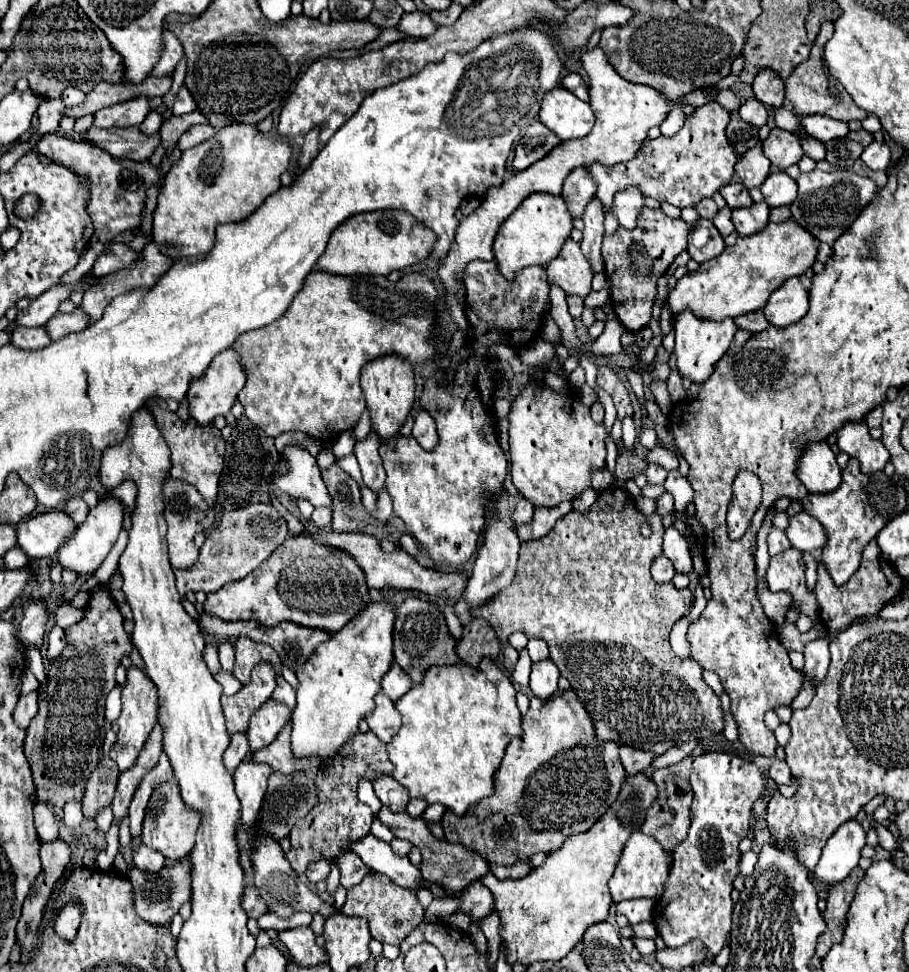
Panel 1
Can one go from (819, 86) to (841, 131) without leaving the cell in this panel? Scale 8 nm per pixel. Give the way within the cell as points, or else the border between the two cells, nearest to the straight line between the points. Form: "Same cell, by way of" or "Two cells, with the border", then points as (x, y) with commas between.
Two cells, with the border (801, 119), (803, 117), (806, 117), (807, 115), (819, 114), (848, 123)

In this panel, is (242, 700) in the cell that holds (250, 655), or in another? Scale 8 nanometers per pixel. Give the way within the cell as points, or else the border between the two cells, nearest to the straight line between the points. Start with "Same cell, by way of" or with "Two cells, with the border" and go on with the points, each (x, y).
Two cells, with the border (241, 685), (246, 685), (249, 682), (251, 673), (254, 671), (254, 668), (260, 662), (271, 663), (271, 665), (276, 669), (276, 672), (278, 674)

